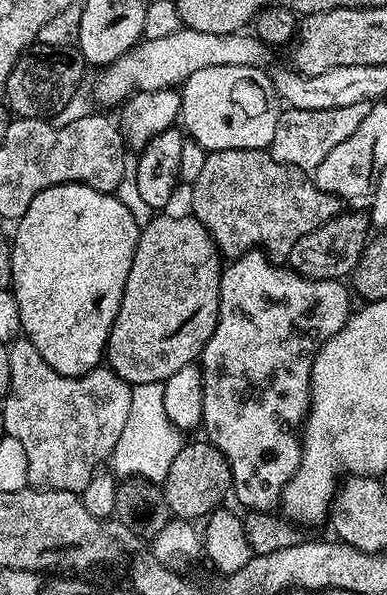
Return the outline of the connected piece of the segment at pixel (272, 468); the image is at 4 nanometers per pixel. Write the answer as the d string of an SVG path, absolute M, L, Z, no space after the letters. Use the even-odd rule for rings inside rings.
M254 248L248 250L246 254L241 254L232 259L231 264L222 269L221 295L219 296L215 332L211 332L211 340L207 340L199 359L203 384L203 408L200 425L203 427L203 431L205 430L204 437L215 448L219 448L219 452L229 465L229 472L233 482L231 485L232 497L237 497L238 504L245 506L246 511L266 512L272 511L280 503L282 488L291 480L291 476L301 463L301 439L298 427L304 423L305 416L309 412L309 377L313 367L313 355L317 353L318 348L327 339L335 336L335 332L339 332L339 328L343 328L343 324L351 313L351 307L349 307L351 290L344 281L335 278L328 278L327 280L304 278L302 274L297 274L284 265L281 265L282 267L272 266L268 260L270 261L260 249Z

